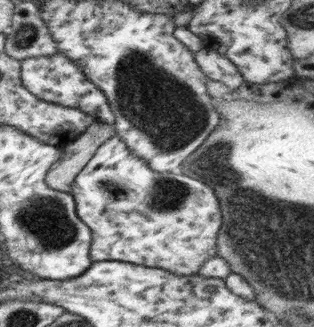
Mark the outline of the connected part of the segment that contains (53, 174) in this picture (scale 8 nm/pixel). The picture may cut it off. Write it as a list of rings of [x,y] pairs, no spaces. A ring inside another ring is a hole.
[[[94,121],[80,136],[63,146],[63,157],[47,172],[45,183],[54,190],[70,193],[75,176],[87,166],[101,143],[115,135],[113,125]]]

